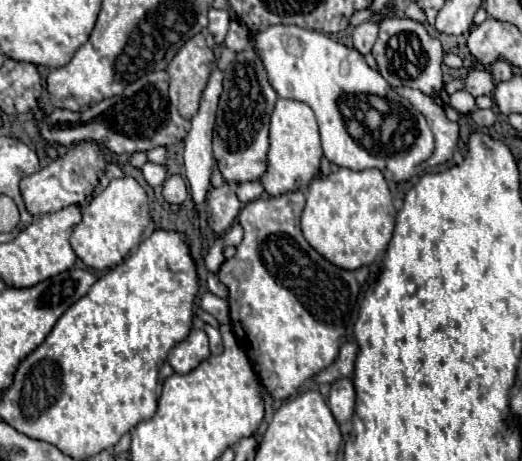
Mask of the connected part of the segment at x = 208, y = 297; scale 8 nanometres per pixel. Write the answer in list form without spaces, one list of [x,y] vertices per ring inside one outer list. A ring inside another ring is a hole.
[[[205,292],[201,296],[199,306],[203,310],[207,310],[209,314],[213,314],[215,318],[229,318],[229,304],[227,304],[227,300],[223,300],[223,298],[219,298],[219,296],[211,294],[211,292]]]

